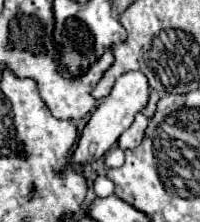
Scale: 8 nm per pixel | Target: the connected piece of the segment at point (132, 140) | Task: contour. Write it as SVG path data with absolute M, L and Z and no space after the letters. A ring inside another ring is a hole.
M137 113L133 125L119 137L119 147L121 149L133 149L133 147L137 147L141 143L141 139L143 139L147 123L149 123L149 119L143 113Z

